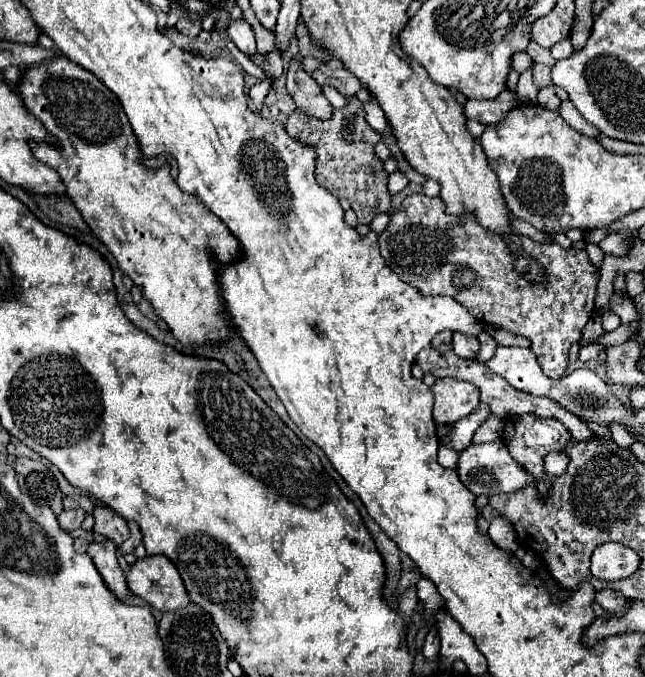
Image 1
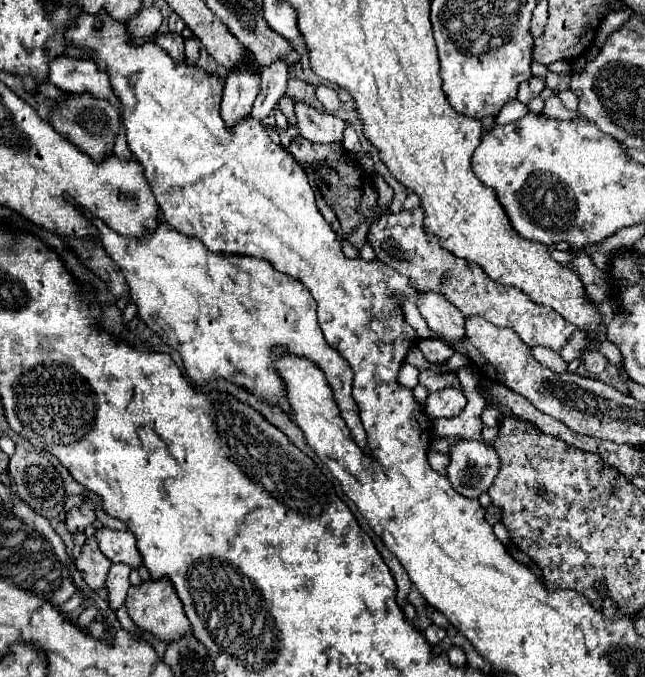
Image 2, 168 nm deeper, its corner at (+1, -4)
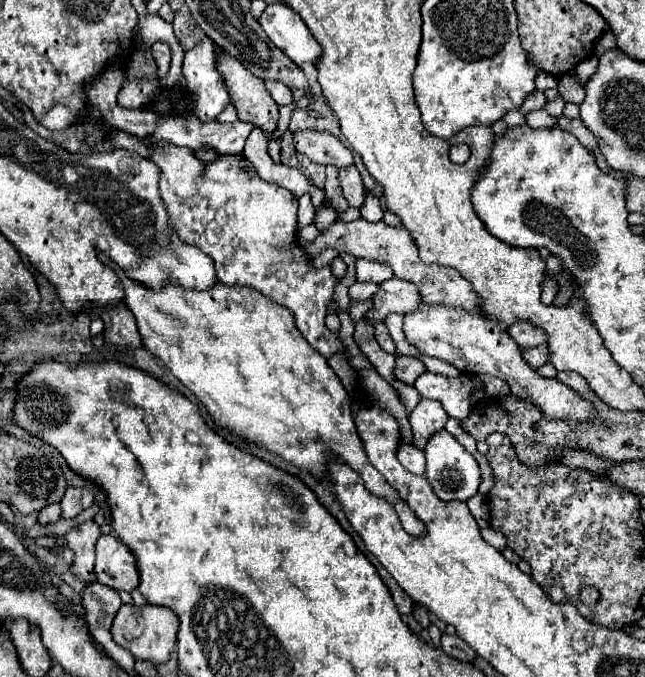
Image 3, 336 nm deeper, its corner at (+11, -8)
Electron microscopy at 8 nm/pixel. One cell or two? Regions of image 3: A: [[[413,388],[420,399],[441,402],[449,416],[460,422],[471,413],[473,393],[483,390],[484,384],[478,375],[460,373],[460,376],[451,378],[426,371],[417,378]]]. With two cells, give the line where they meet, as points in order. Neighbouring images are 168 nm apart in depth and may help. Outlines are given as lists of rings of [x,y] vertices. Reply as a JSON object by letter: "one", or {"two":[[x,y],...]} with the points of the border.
{"A":"one"}

